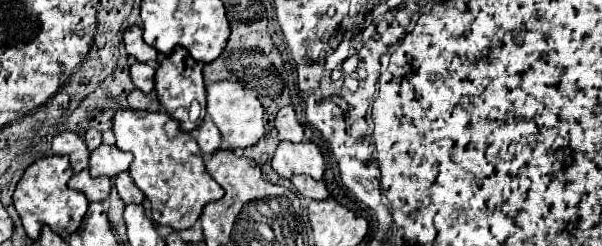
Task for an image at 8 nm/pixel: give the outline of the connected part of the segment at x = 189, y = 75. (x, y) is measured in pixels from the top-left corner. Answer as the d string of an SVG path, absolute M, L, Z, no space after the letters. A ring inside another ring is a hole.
M177 47L169 57L163 59L161 67L157 69L155 73L155 91L157 91L157 97L159 97L159 103L165 107L165 111L179 121L179 127L189 133L193 129L197 129L199 125L195 125L193 121L189 121L189 107L193 101L199 101L199 103L205 103L205 85L203 85L203 75L201 75L201 69L203 65L193 61L189 57L189 53L183 49L183 47Z

